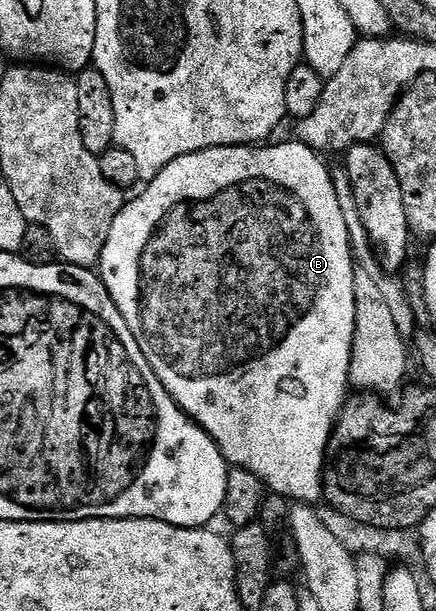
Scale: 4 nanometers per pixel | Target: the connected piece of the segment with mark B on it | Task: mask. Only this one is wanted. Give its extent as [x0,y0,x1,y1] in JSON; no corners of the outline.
[97,142,357,505]

